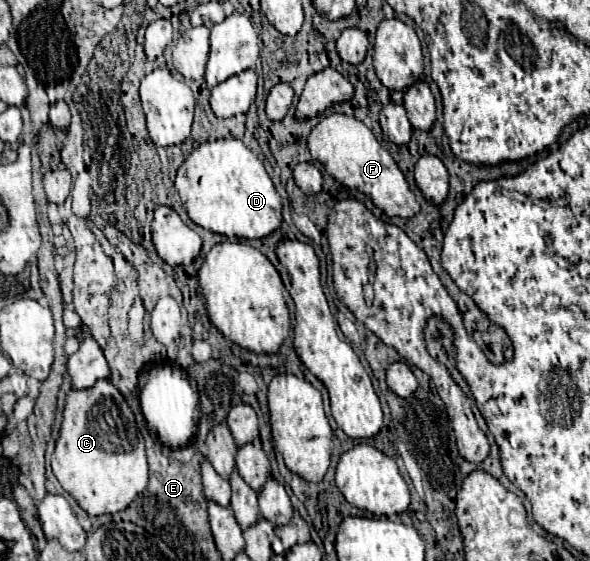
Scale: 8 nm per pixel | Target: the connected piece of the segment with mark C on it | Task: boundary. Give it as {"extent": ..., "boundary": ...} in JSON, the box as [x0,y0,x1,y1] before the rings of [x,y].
{"extent":[51,380,145,516],"boundary":[[[97,380],[95,386],[87,390],[69,390],[51,468],[63,490],[69,492],[89,516],[117,514],[145,490],[145,446],[137,440],[131,408],[109,380]]]}

